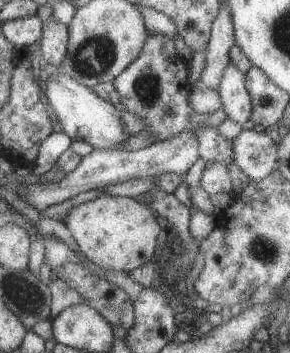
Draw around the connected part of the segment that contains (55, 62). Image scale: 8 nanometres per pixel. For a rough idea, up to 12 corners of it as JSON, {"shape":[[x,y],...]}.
{"shape":[[52,16],[42,22],[41,60],[60,67],[67,26]]}

